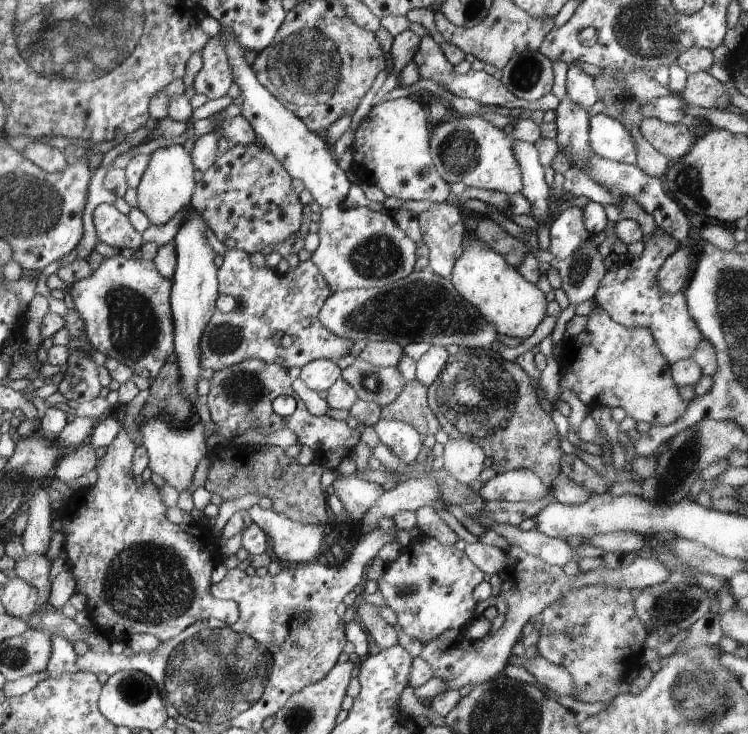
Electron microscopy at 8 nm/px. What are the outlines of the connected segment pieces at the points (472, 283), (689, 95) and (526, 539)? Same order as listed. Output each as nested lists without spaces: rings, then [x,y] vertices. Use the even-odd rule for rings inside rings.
[[[466,234],[467,250],[454,263],[451,281],[457,292],[470,304],[480,310],[481,315],[496,326],[498,334],[512,336],[525,341],[534,329],[546,318],[546,296],[544,292],[527,281],[518,268],[496,250],[478,241],[472,234]]]
[[[706,71],[690,73],[680,97],[685,103],[696,104],[703,109],[726,111],[732,104],[728,89],[724,85]]]
[[[494,523],[490,529],[504,536],[510,544],[518,545],[530,555],[541,557],[548,564],[564,567],[568,562],[582,562],[580,553],[564,539],[550,538],[536,529],[525,531],[514,525]]]

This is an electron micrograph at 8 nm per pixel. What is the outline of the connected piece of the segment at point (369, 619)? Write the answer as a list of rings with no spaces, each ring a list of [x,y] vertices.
[[[359,599],[355,607],[362,626],[368,630],[368,634],[374,638],[374,642],[382,651],[398,645],[398,631],[382,619],[376,605]]]

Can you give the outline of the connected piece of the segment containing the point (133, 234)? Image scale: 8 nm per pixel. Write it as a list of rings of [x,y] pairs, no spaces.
[[[101,203],[95,208],[93,222],[99,240],[110,246],[120,250],[130,248],[136,251],[143,243],[142,233],[109,203]]]

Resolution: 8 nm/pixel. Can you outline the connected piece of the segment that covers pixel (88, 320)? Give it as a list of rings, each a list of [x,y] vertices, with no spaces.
[[[121,252],[110,259],[104,258],[91,277],[76,281],[71,289],[74,308],[84,321],[86,337],[91,346],[108,358],[129,366],[134,370],[133,374],[156,379],[168,356],[175,351],[175,324],[170,302],[172,284],[171,277],[165,277],[153,260],[126,260]]]

